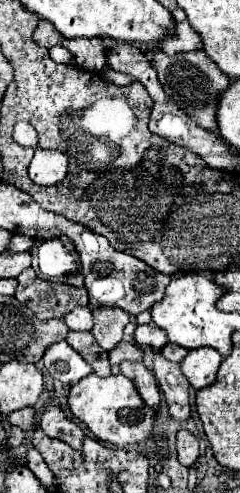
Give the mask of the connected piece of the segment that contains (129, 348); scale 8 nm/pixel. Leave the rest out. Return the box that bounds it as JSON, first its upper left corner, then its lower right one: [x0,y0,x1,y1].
[108,341,144,365]

